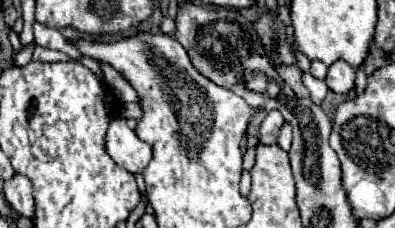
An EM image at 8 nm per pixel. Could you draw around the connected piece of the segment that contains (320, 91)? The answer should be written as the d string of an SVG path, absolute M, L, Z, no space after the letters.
M305 72L305 74L303 74L303 82L305 82L305 86L307 86L307 88L309 88L309 92L311 92L311 100L313 100L315 104L321 104L321 102L325 100L327 92L329 92L327 84L325 84L323 80L313 78L309 72Z

